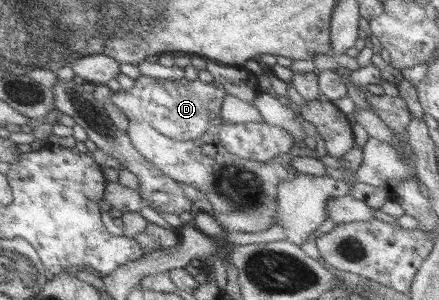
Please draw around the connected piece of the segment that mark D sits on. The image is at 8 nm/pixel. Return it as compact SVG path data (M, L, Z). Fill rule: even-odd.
M141 75L137 78L132 90L120 89L113 93L109 99L112 105L120 109L129 120L127 131L131 145L146 159L152 163L156 170L159 170L164 176L175 180L180 185L188 185L198 191L202 191L204 196L212 204L210 215L218 221L224 229L224 234L232 231L242 231L242 233L256 233L264 231L272 227L274 214L278 210L276 202L276 187L278 183L293 179L297 172L290 167L290 161L294 157L312 157L320 159L327 155L325 144L318 136L316 129L307 123L298 114L296 115L286 102L272 95L261 92L256 96L254 105L259 112L261 119L268 126L278 127L285 130L290 136L294 137L293 147L281 155L276 155L273 159L265 163L244 160L231 155L219 145L217 141L217 132L221 125L221 106L227 93L224 87L215 83L202 82L200 79L194 80L159 80ZM204 144L213 145L218 149L218 153L214 157L207 157L201 151Z

